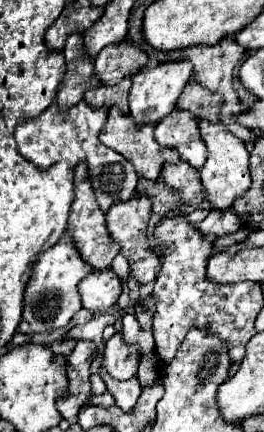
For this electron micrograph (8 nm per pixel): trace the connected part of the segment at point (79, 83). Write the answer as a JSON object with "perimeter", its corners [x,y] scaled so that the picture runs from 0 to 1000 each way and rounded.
{"perimeter":[[[311,81],[258,86],[242,104],[242,132],[250,132],[250,169],[212,215],[227,257],[258,257],[318,225],[326,211],[364,206],[379,197],[379,183],[348,164],[356,155],[311,123]]]}

